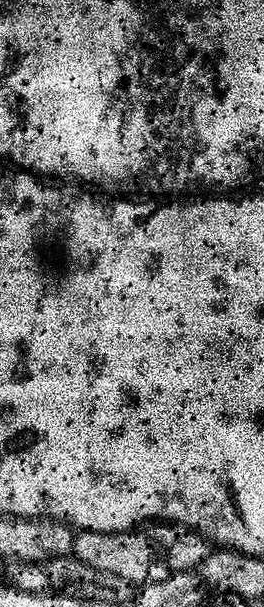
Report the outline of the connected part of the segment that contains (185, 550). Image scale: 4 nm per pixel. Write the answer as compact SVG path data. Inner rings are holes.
M166 523L148 525L141 529L126 530L120 533L77 532L73 536L71 552L78 557L83 565L96 567L120 575L134 585L145 584L152 576L155 567L163 561L170 571L184 571L198 564L198 543L192 543L187 536L176 539L175 530ZM159 525L158 527L156 527Z

